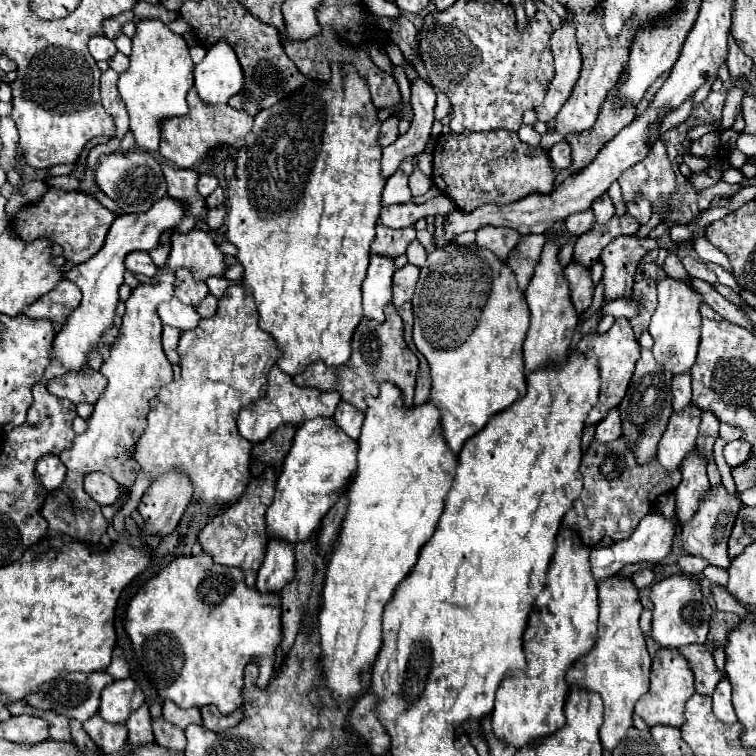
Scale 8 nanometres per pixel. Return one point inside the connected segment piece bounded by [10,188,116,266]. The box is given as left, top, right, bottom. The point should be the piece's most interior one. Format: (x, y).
(78, 222)

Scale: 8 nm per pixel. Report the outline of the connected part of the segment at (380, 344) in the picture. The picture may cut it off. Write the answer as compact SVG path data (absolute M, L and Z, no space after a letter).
M388 306L386 310L386 320L382 324L372 324L370 320L362 318L358 324L354 338L352 338L352 358L348 364L340 368L328 368L324 362L314 362L306 368L306 372L294 376L294 384L298 386L314 386L322 392L336 390L344 402L352 404L360 412L366 410L364 398L368 394L376 396L380 384L392 382L396 384L402 394L404 394L404 408L412 408L412 396L414 396L414 382L416 382L416 372L418 372L418 358L416 354L406 346L402 338L402 320L396 314L394 306Z

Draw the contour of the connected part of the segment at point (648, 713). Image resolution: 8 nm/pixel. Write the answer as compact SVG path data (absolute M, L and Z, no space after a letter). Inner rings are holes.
M660 648L656 658L652 660L652 676L650 676L650 690L646 696L642 696L634 708L634 712L648 724L666 724L680 728L684 724L684 706L688 698L694 694L694 674L688 668L688 662L676 652L668 648Z

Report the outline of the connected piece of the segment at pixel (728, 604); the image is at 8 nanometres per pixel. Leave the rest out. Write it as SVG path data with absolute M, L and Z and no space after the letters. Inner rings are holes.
M714 586L711 588L711 592L713 594L717 610L732 612L740 616L741 619L748 615L749 611L738 603L737 600L726 590L726 588Z

